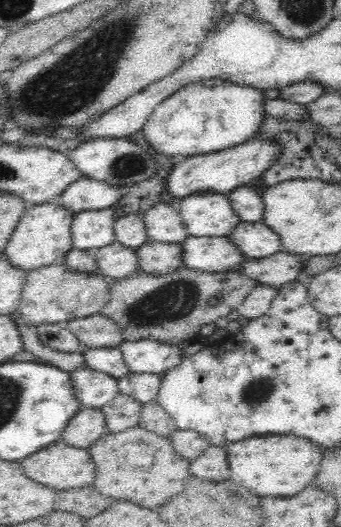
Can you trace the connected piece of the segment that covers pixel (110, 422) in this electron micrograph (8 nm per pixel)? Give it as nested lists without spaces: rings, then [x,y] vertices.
[[[119,392],[101,410],[104,413],[106,432],[124,432],[139,424],[143,404],[134,397]]]

